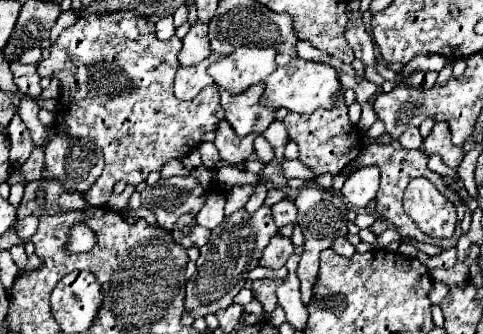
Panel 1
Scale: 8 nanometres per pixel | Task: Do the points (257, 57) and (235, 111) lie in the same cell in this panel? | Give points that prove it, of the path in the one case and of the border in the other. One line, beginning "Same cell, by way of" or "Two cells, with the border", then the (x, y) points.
Two cells, with the border (219, 88), (224, 88), (224, 90), (232, 94), (239, 94), (254, 84), (264, 83)

